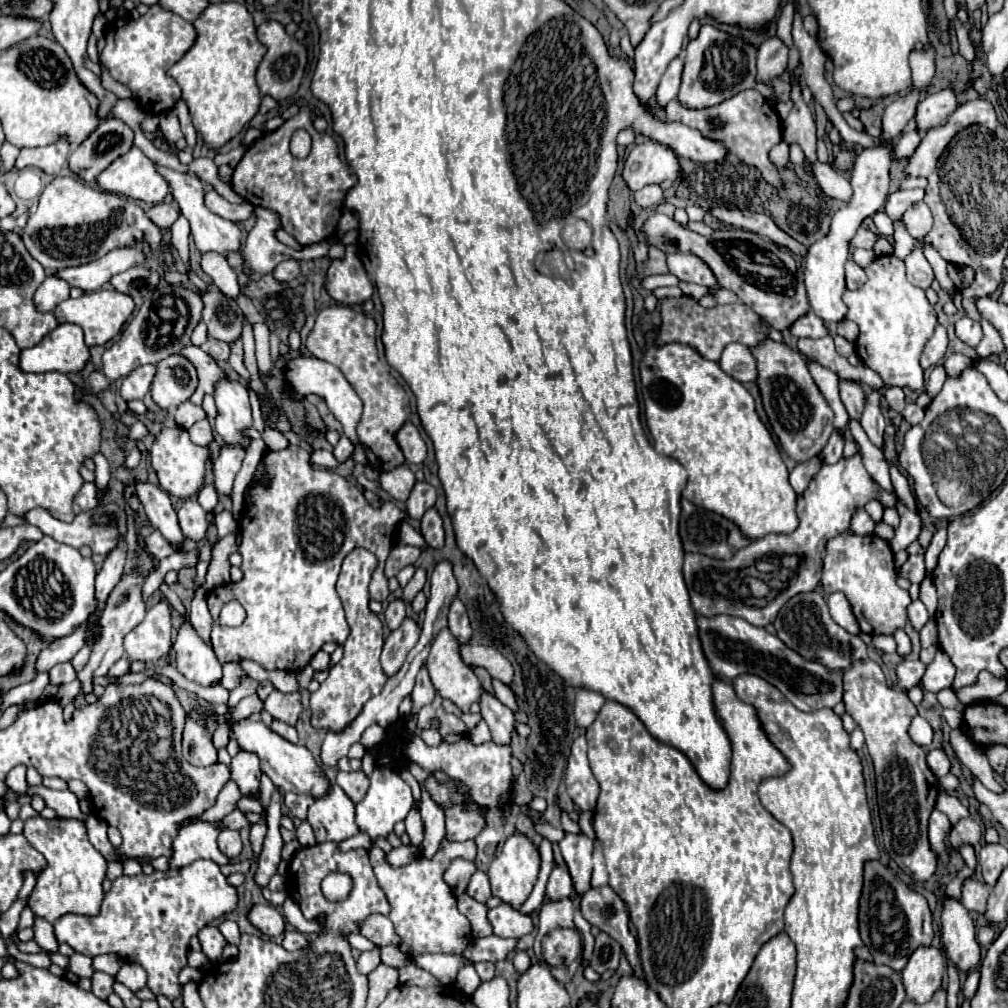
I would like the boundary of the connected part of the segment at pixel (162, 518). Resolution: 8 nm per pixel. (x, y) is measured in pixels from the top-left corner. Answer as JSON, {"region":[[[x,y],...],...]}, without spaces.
{"region":[[[134,482],[134,488],[140,502],[144,504],[146,516],[152,522],[152,526],[158,528],[168,542],[180,546],[184,542],[184,536],[180,532],[176,510],[172,508],[170,496],[160,486],[150,482]]]}

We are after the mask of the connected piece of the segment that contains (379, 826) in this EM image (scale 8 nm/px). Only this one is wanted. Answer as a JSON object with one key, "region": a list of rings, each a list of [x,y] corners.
{"region":[[[376,768],[370,778],[370,788],[366,792],[366,798],[356,804],[356,826],[360,832],[368,834],[372,842],[376,842],[378,838],[388,838],[394,832],[394,824],[406,818],[406,814],[412,808],[412,802],[414,798],[410,786],[400,778],[398,772]]]}

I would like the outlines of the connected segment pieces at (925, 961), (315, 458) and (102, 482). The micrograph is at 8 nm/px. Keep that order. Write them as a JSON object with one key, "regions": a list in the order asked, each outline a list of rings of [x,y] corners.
{"regions":[[[[920,946],[910,956],[906,968],[902,970],[902,982],[906,988],[906,998],[916,1004],[924,1004],[942,986],[944,972],[944,952],[934,946]]],[[[314,450],[310,454],[310,464],[312,466],[320,466],[320,468],[336,468],[338,466],[336,458],[328,450]]],[[[98,452],[92,460],[96,462],[96,470],[94,470],[94,474],[96,474],[96,486],[100,488],[100,496],[98,496],[98,500],[100,500],[102,494],[104,494],[104,488],[108,486],[108,480],[110,480],[110,466],[108,466],[106,458],[104,458],[100,452]]]]}

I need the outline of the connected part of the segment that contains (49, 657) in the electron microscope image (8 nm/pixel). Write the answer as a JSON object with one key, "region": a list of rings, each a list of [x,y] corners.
{"region":[[[82,626],[82,630],[76,630],[66,638],[50,642],[36,658],[36,664],[34,664],[36,672],[48,672],[52,666],[60,662],[70,662],[84,644],[86,644],[86,626]]]}

